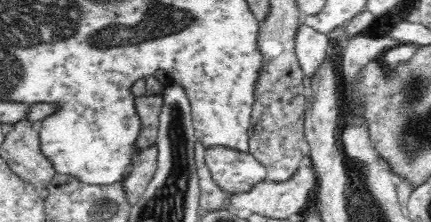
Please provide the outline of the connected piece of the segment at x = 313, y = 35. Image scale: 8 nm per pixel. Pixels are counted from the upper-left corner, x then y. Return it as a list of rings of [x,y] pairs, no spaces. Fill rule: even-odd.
[[[302,24],[296,34],[295,48],[304,76],[313,80],[329,59],[331,40],[323,33]]]

